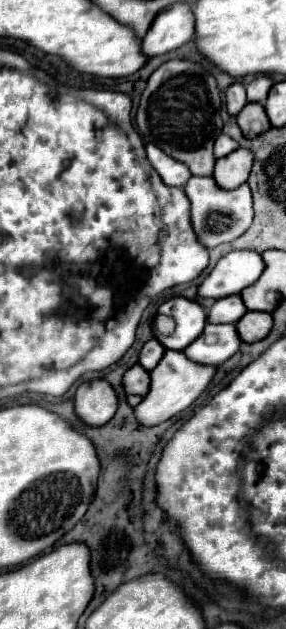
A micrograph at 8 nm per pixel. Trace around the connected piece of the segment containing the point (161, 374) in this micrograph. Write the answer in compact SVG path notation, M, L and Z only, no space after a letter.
M173 349L165 351L159 365L151 371L151 389L149 389L147 397L135 407L137 421L151 427L151 425L159 425L159 423L171 419L173 415L185 411L209 387L215 373L217 373L217 367L197 365L191 359L187 359L187 355L183 355L183 351L173 351Z

